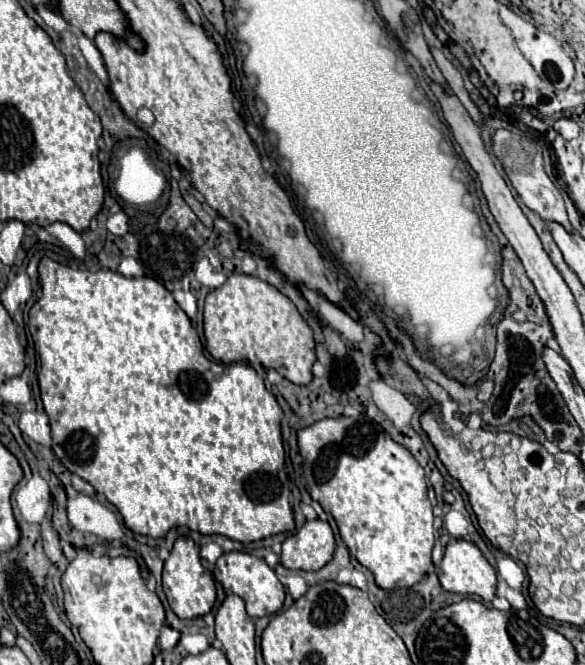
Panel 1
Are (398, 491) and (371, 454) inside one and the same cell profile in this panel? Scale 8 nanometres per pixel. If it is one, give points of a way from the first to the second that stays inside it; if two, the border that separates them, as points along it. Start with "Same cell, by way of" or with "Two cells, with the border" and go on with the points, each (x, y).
Same cell, by way of (381, 490)

